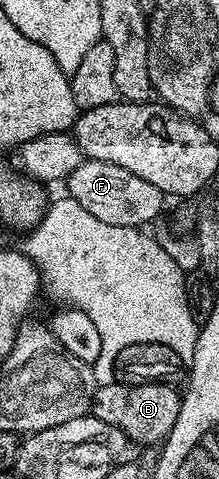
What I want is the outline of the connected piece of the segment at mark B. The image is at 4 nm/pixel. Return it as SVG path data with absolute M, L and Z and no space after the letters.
M114 380L105 386L97 386L90 414L106 424L114 424L114 428L124 432L137 447L144 448L167 439L174 428L174 420L178 420L181 397L181 391L176 391L168 382L130 384Z

